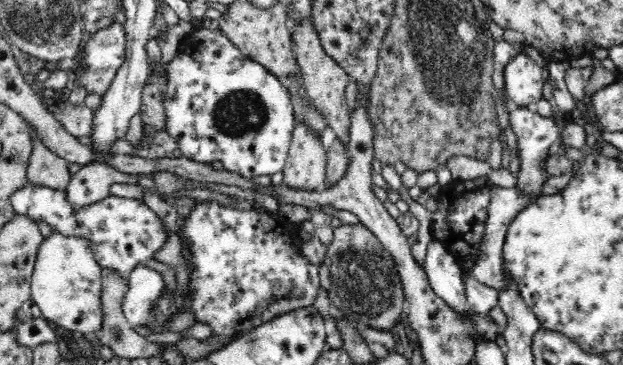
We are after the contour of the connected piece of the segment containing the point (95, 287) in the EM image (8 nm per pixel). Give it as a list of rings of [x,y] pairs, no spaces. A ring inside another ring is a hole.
[[[53,232],[39,246],[30,297],[40,307],[41,317],[46,318],[47,322],[89,336],[101,329],[104,318],[100,298],[102,275],[87,240]]]

